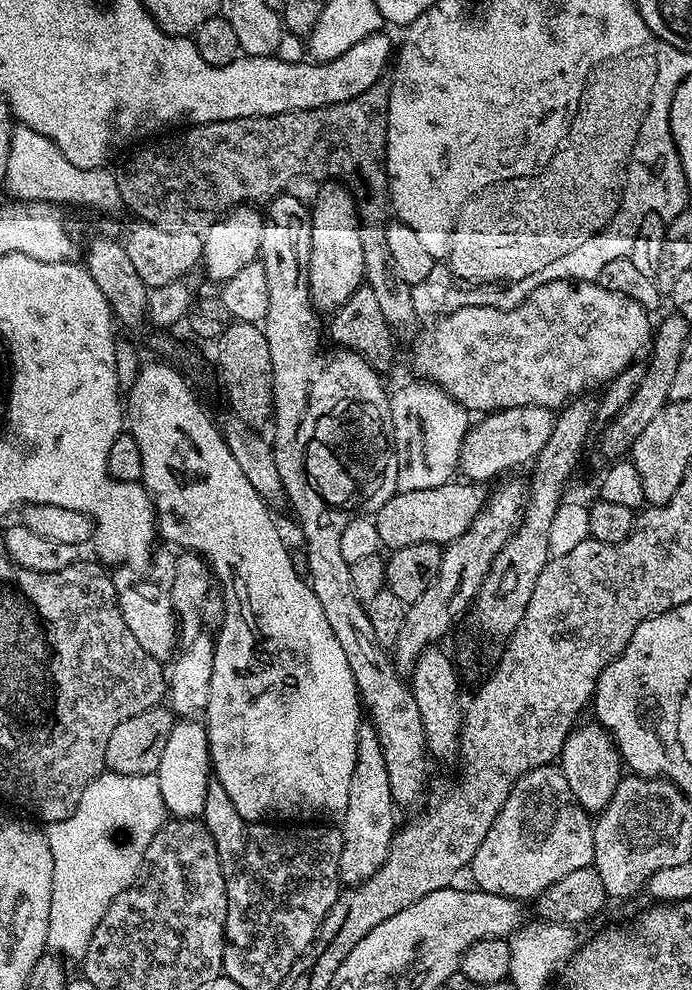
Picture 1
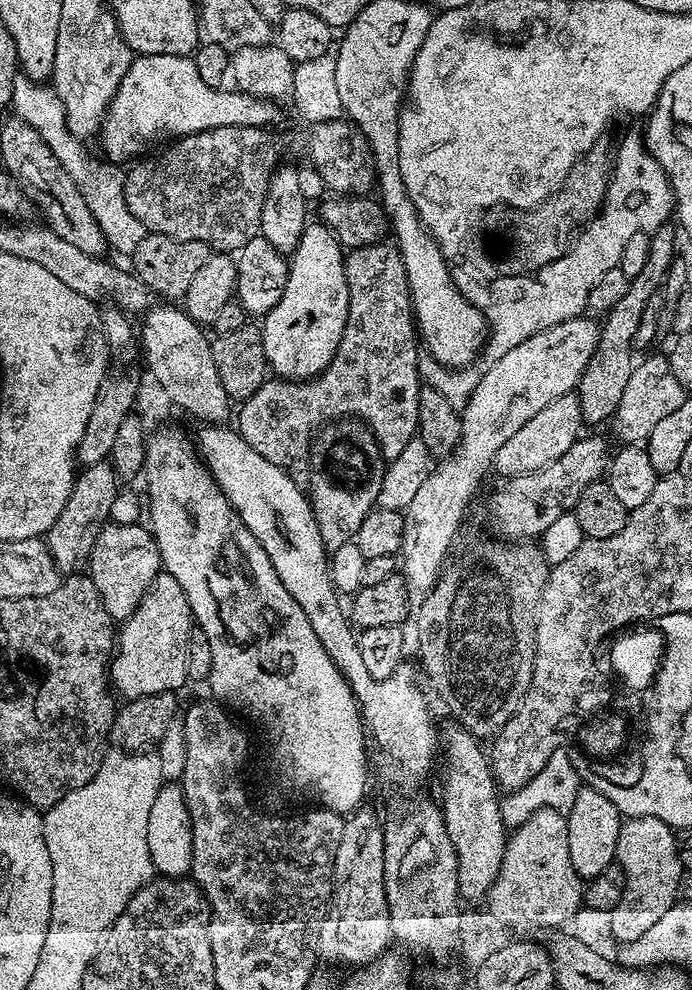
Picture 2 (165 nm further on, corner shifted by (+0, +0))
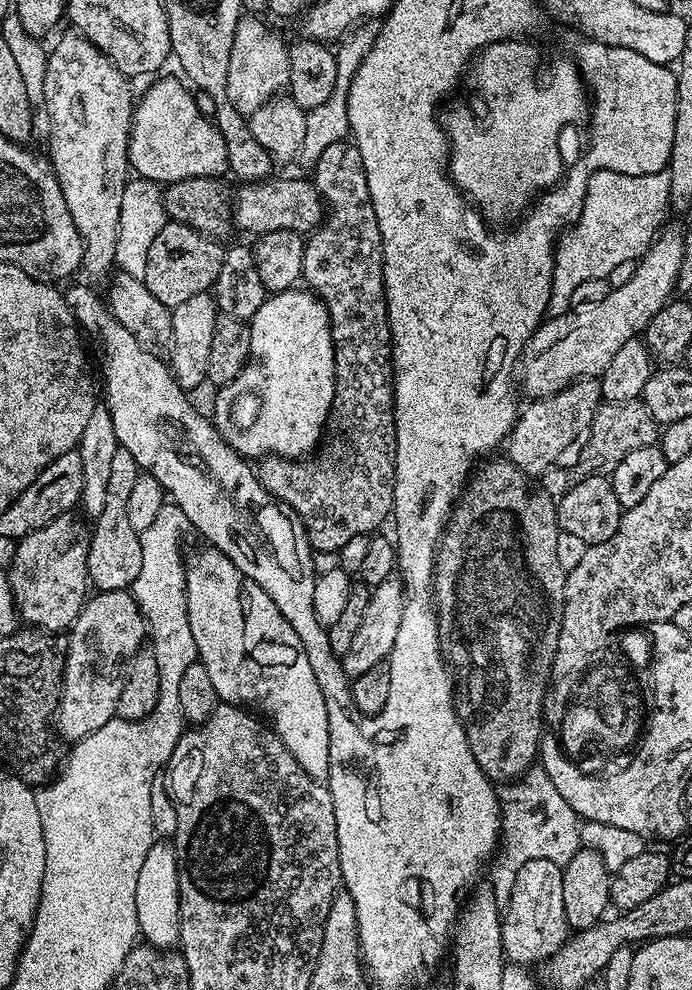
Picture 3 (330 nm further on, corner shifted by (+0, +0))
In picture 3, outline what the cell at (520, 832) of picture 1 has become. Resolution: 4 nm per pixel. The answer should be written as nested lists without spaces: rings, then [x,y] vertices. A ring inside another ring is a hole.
[[[546,858],[527,862],[518,871],[517,882],[507,907],[503,909],[502,946],[505,957],[513,964],[521,966],[539,965],[547,956],[557,952],[570,935],[562,902],[563,867]]]

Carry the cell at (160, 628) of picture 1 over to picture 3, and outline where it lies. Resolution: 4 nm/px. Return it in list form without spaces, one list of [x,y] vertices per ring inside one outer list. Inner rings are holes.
[[[119,448],[110,466],[110,482],[106,485],[106,502],[102,514],[94,518],[88,542],[88,578],[93,589],[101,592],[123,592],[131,589],[138,570],[142,570],[142,542],[140,533],[130,526],[128,503],[134,482],[142,475],[138,462],[130,450]]]

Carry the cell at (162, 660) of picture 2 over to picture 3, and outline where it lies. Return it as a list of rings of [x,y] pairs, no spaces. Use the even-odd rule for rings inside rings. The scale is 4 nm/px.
[[[97,591],[95,595],[72,623],[68,640],[66,636],[64,681],[60,687],[60,706],[54,717],[54,728],[68,742],[94,734],[94,730],[106,726],[106,722],[116,716],[126,662],[142,647],[150,632],[131,591]]]

